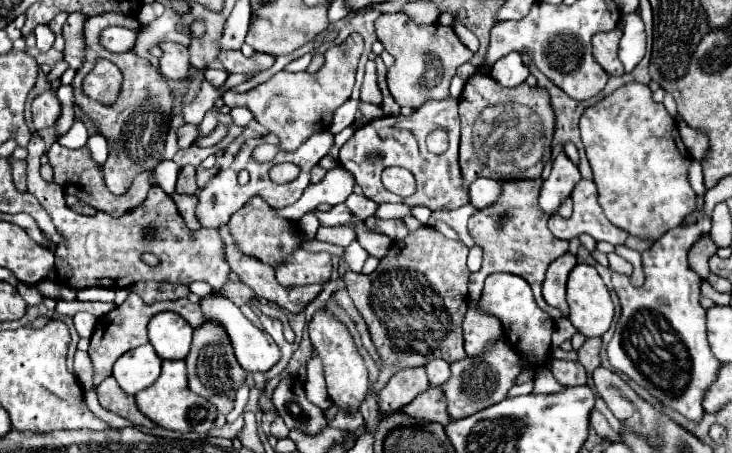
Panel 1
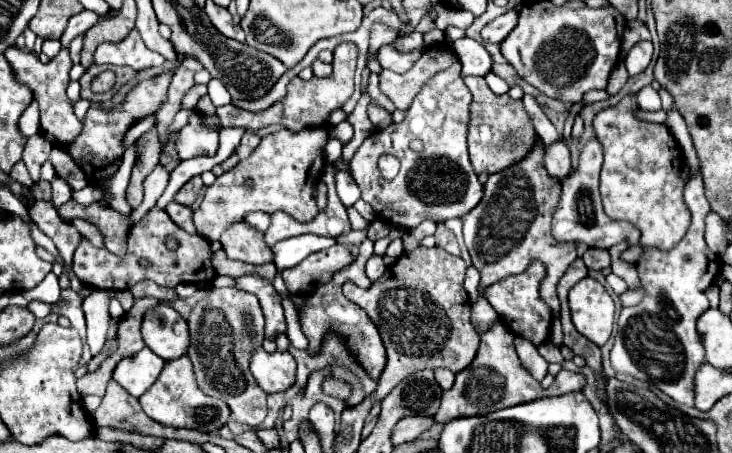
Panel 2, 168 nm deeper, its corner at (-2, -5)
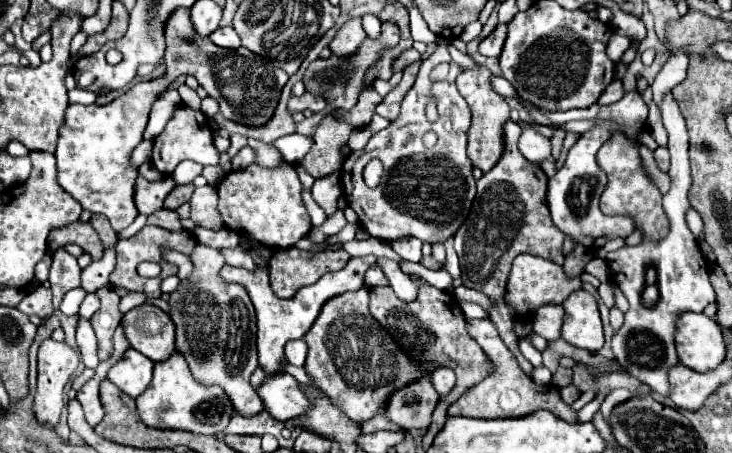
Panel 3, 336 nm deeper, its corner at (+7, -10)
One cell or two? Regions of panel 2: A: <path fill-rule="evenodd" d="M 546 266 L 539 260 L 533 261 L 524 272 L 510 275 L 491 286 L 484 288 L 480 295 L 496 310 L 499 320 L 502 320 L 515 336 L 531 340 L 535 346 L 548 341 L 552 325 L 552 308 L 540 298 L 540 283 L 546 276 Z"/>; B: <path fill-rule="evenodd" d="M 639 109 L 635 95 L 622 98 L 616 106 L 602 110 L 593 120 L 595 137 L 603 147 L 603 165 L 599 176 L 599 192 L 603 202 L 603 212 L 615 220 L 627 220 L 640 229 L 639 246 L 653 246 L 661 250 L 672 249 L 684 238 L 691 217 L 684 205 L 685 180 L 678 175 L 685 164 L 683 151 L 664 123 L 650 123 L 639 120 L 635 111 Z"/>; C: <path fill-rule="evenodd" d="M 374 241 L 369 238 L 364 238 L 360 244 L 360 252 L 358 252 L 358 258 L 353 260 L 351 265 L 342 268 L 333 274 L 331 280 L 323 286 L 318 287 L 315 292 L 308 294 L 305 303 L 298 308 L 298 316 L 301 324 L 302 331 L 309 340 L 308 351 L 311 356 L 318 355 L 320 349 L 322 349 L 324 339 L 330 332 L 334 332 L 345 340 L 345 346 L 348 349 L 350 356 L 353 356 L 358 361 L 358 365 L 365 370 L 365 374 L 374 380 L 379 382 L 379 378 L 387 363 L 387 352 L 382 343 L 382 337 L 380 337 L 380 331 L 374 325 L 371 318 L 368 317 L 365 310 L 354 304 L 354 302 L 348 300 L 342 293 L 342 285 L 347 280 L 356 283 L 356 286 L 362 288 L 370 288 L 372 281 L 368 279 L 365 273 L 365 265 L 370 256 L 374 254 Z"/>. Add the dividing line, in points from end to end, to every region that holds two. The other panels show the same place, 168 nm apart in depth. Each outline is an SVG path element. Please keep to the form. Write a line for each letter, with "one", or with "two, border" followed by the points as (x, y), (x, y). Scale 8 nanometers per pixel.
A: one
B: one
C: one

